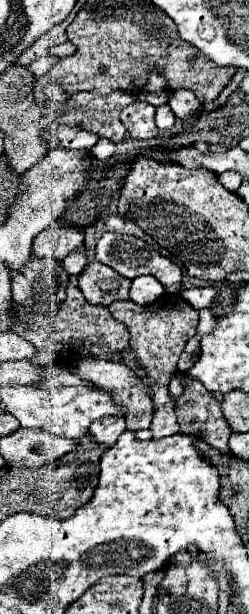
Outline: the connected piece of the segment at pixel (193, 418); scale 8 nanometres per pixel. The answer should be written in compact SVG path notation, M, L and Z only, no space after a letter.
M180 372L180 378L188 382L182 396L176 398L176 416L182 434L198 434L212 448L218 448L222 454L230 454L228 438L230 426L222 414L220 402L194 378Z

